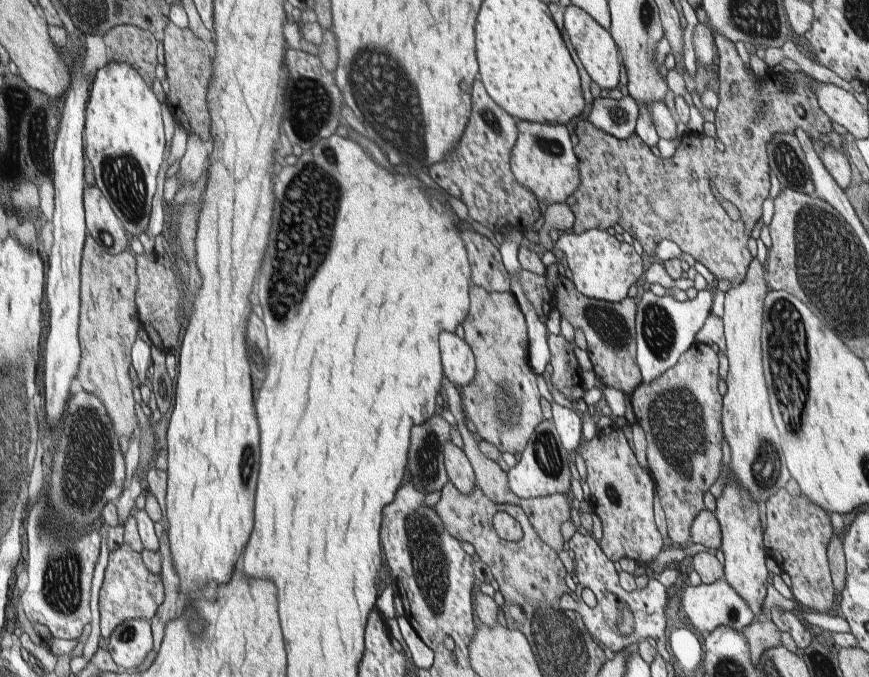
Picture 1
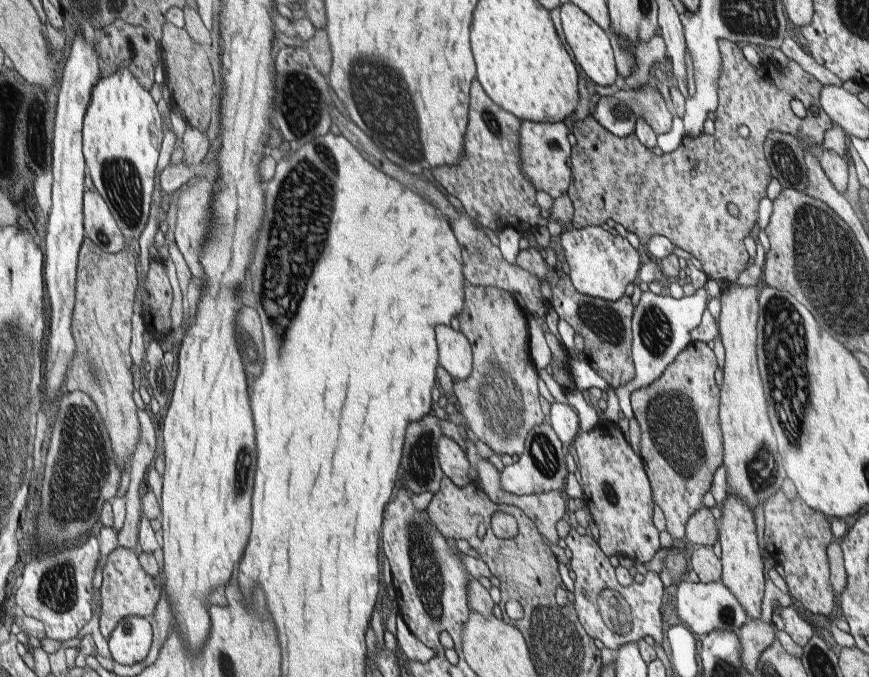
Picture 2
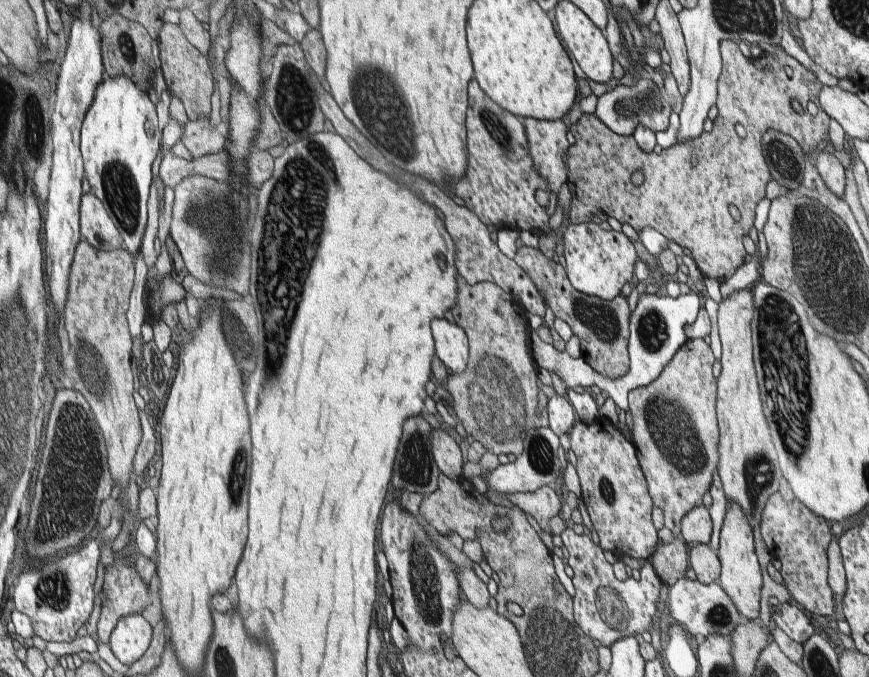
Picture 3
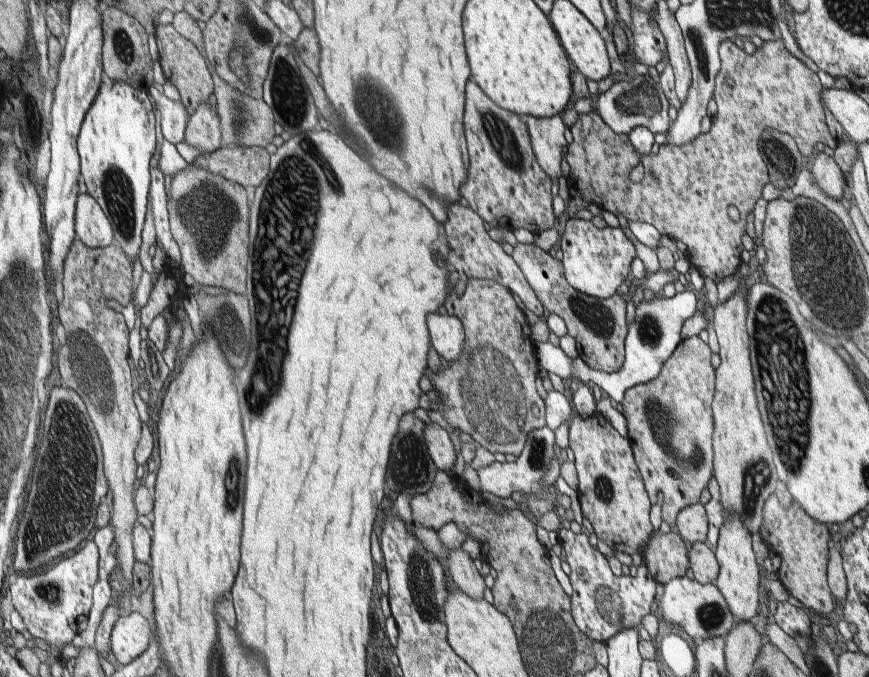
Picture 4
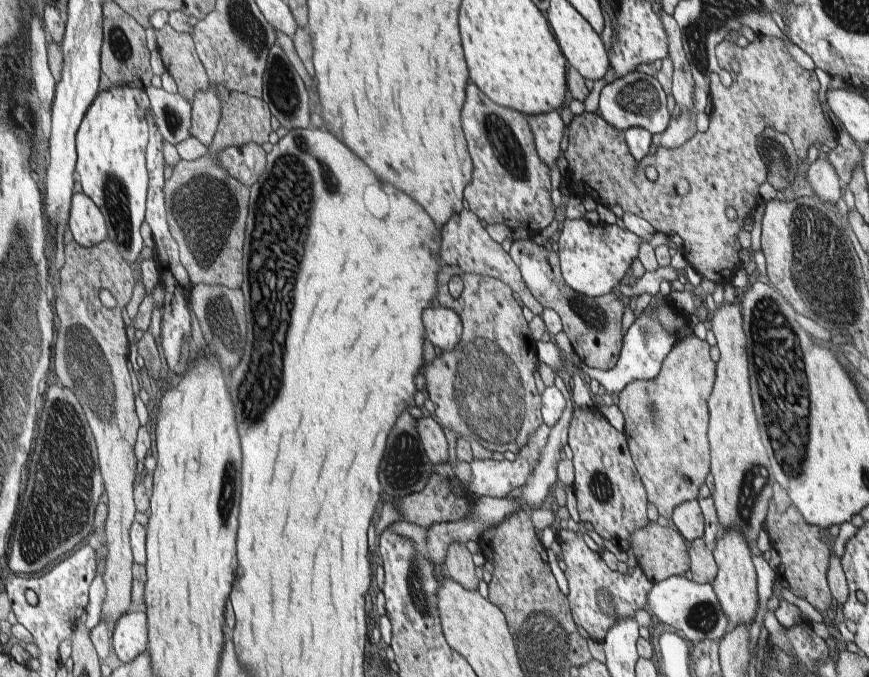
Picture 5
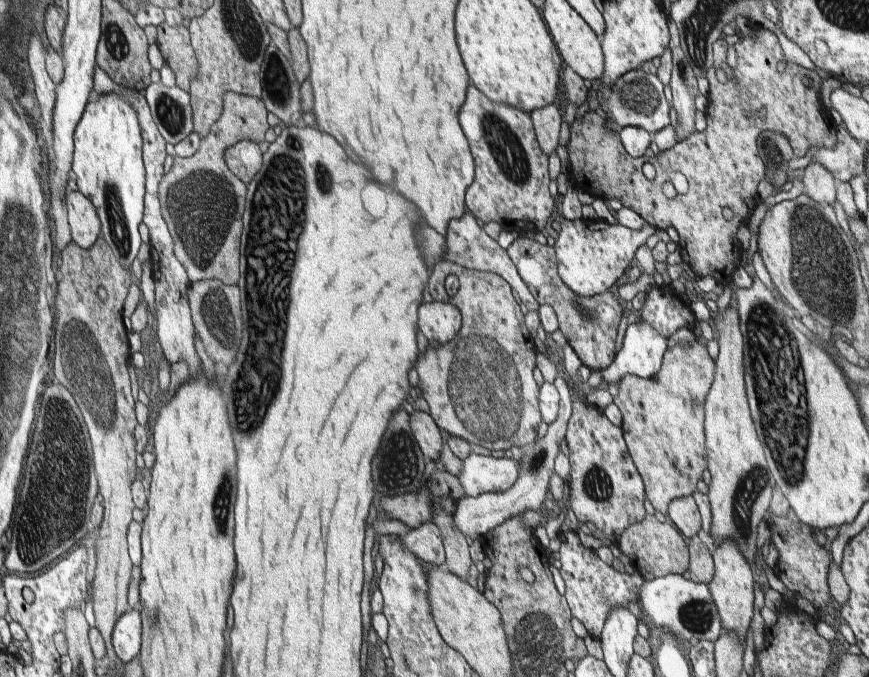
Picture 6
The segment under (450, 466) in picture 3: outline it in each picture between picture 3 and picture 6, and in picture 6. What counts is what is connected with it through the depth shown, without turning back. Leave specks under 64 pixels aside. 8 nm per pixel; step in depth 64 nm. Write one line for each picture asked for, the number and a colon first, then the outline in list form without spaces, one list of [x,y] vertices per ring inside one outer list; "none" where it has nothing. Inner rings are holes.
4: [[[433,418],[433,422],[423,426],[423,438],[427,444],[427,452],[431,456],[431,462],[437,466],[437,470],[443,470],[443,472],[449,470],[455,464],[457,454],[453,454],[445,426]]]
5: [[[425,412],[421,414],[421,418],[417,418],[417,434],[419,434],[419,440],[425,448],[425,454],[431,460],[431,464],[445,462],[447,444],[445,444],[445,438],[443,438],[441,426],[431,416],[427,416]]]
6: [[[413,410],[409,414],[409,430],[411,430],[413,438],[417,440],[423,456],[429,460],[437,460],[437,452],[439,452],[439,446],[443,442],[443,434],[439,432],[431,414]]]

